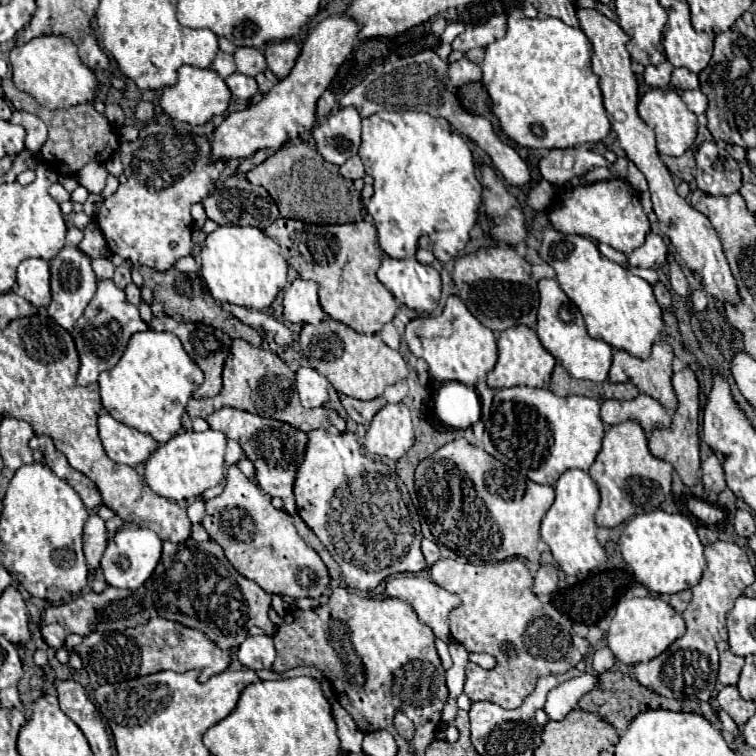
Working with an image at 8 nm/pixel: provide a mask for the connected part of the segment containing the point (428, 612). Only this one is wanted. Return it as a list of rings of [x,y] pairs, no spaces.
[[[409,575],[389,579],[387,595],[409,601],[417,617],[429,625],[441,641],[451,643],[449,613],[461,605],[461,599],[455,593],[445,591],[427,577]]]

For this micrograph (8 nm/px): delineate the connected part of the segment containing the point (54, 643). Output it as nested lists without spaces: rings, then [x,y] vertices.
[[[53,623],[53,625],[41,627],[41,635],[43,635],[43,639],[45,639],[45,643],[47,643],[49,647],[59,649],[59,647],[63,647],[67,633],[65,633],[65,629],[61,629],[61,625]]]

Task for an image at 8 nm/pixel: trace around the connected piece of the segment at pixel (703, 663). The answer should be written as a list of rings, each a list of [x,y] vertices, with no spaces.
[[[715,541],[705,545],[705,559],[707,567],[703,571],[703,577],[691,589],[693,599],[683,613],[683,619],[687,623],[685,635],[675,643],[671,643],[669,649],[659,657],[647,663],[637,663],[633,667],[635,679],[661,697],[673,697],[677,701],[689,699],[689,701],[711,703],[711,695],[717,683],[717,667],[719,667],[715,645],[721,639],[727,639],[725,621],[727,613],[733,609],[733,601],[743,593],[747,585],[755,581],[755,571],[749,563],[747,553],[733,541]]]

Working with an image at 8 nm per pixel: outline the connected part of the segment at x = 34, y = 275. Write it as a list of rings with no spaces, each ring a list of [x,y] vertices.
[[[25,259],[17,267],[17,293],[21,293],[21,297],[25,297],[35,307],[47,307],[51,303],[49,279],[49,261]]]

